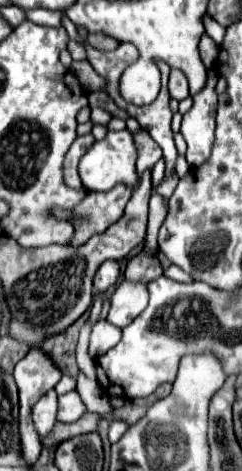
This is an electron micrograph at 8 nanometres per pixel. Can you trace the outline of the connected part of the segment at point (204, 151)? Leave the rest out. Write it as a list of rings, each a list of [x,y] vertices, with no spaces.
[[[209,71],[209,79],[201,95],[193,97],[193,107],[183,115],[181,133],[187,141],[187,163],[191,167],[201,167],[211,155],[215,139],[215,113],[217,113],[217,75]]]

